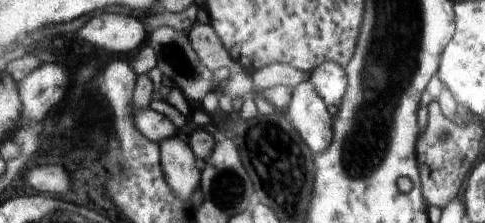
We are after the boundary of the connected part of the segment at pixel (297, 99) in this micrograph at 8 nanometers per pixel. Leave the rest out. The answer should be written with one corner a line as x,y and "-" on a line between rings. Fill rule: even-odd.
303,80
301,84
293,86
291,100
285,110
299,132
305,144
315,154
325,152
334,140
334,128
331,128
331,116
325,108
325,101
311,80

